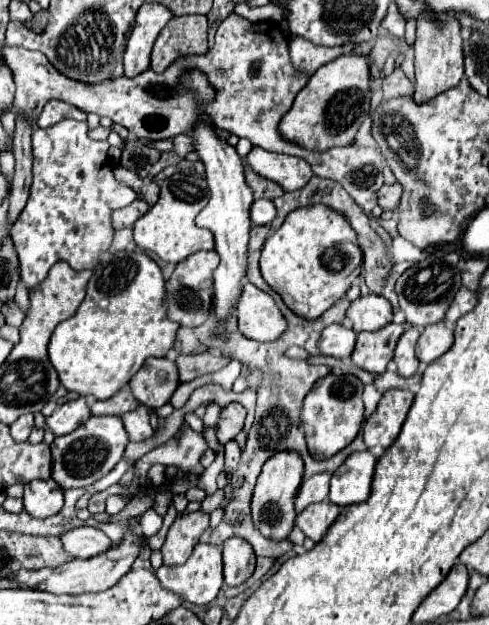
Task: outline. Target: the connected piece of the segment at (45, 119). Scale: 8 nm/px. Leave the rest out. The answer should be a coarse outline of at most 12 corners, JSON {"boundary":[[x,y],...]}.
{"boundary":[[52,100],[44,106],[38,126],[48,128],[64,118],[86,120],[86,112]]}

